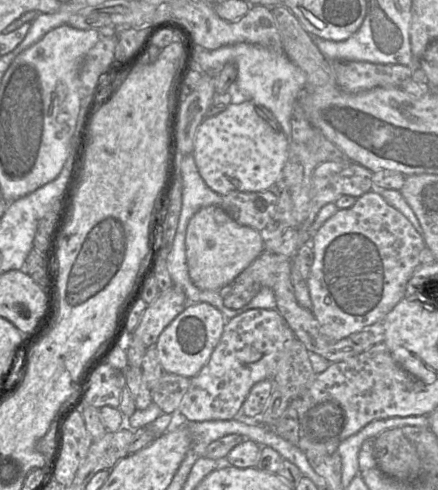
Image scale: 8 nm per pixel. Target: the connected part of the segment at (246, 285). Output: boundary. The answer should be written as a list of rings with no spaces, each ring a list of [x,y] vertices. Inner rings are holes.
[[[264,250],[230,284],[219,290],[224,306],[230,309],[240,309],[247,305],[263,287],[269,287],[275,295],[276,310],[285,319],[291,330],[309,353],[318,354],[331,363],[337,363],[356,357],[375,345],[375,336],[363,330],[339,341],[329,340],[322,335],[319,330],[318,321],[312,311],[304,308],[296,299],[294,287],[291,282],[291,264],[291,258]]]

